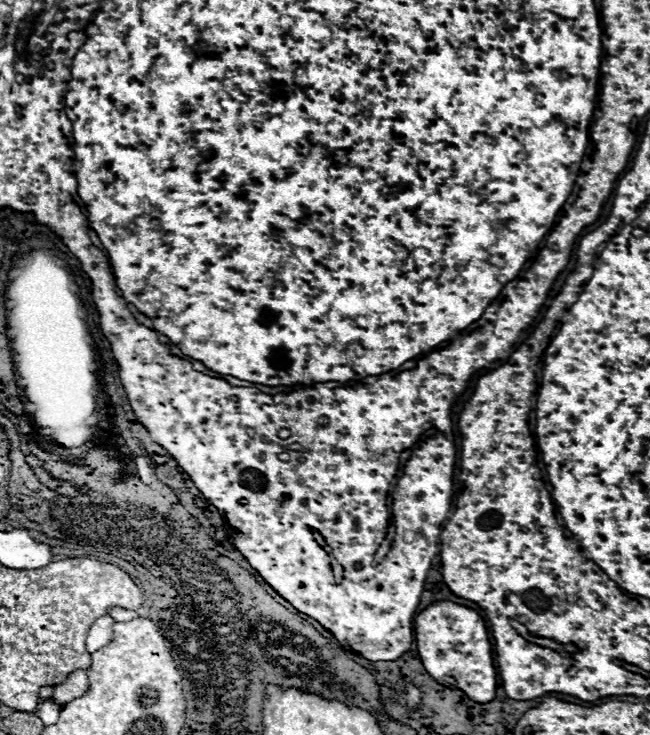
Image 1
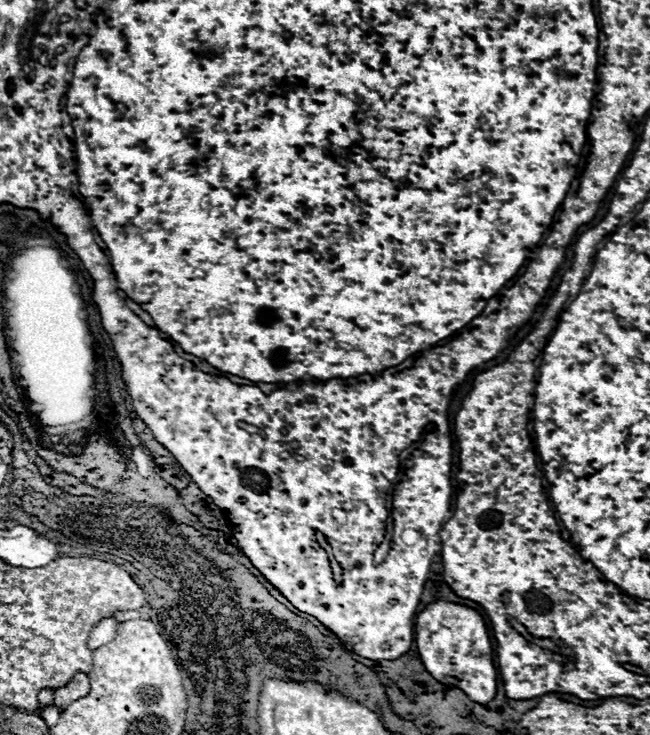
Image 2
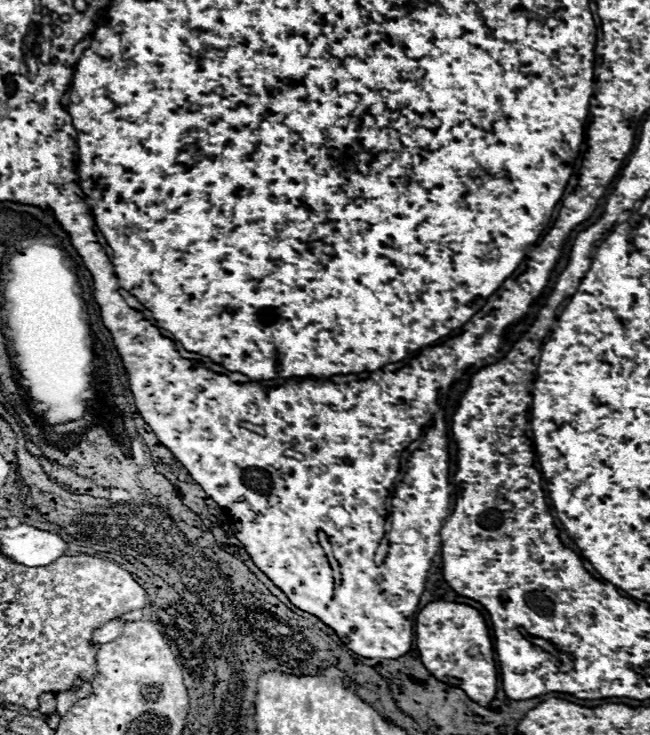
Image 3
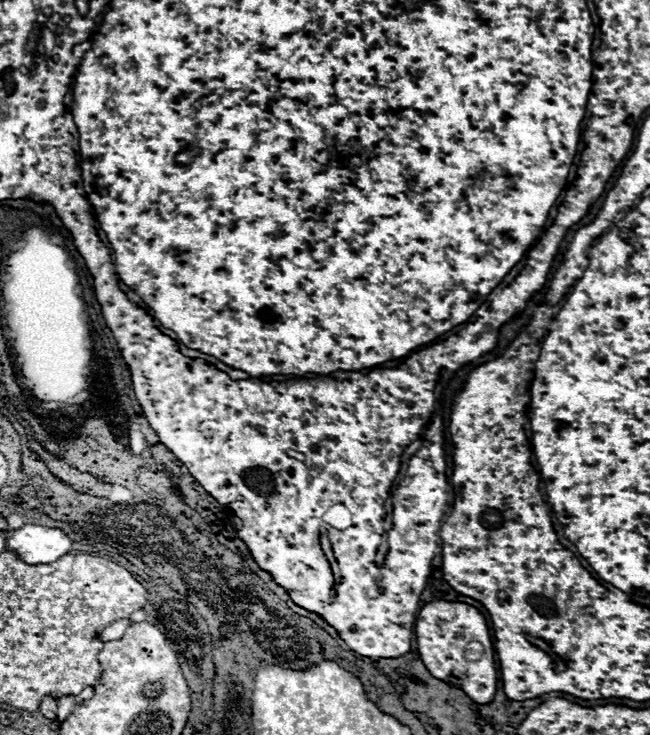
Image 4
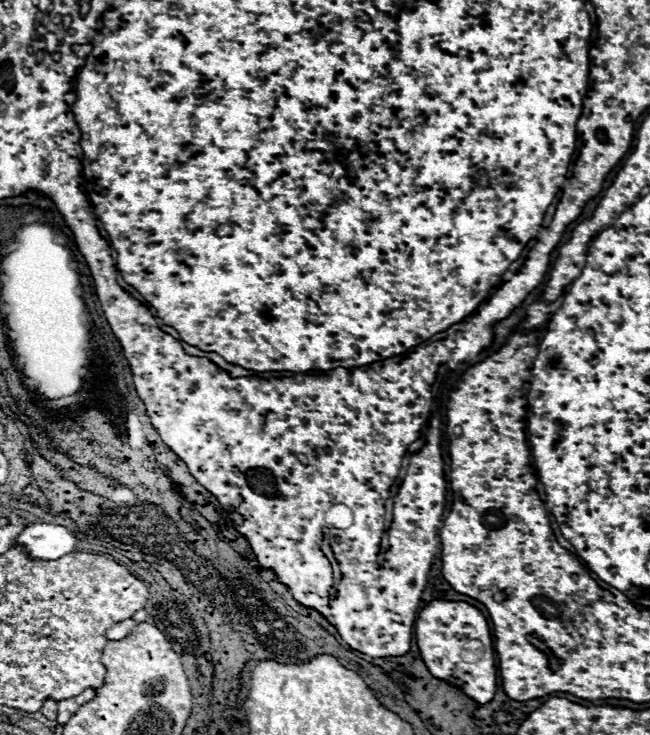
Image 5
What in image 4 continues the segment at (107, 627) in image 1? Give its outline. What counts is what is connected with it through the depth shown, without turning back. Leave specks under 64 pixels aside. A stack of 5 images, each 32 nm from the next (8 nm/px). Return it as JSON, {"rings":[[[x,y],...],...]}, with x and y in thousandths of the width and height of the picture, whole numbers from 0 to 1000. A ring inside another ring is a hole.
{"rings":[[[182,844],[182,846],[175,846],[175,849],[169,849],[166,854],[160,854],[160,860],[157,860],[157,871],[160,873],[169,873],[169,871],[182,871],[182,868],[188,868],[191,865],[191,860],[194,860],[194,854],[200,852],[203,846],[200,844]]]}

